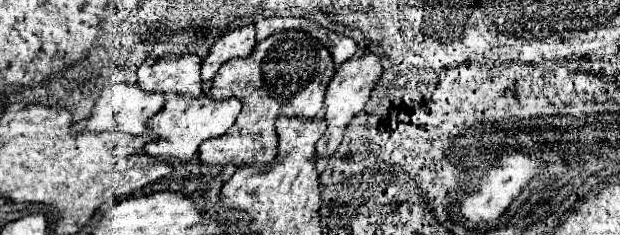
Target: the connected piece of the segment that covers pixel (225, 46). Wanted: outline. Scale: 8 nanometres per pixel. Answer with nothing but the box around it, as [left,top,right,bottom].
[200,24,256,82]

